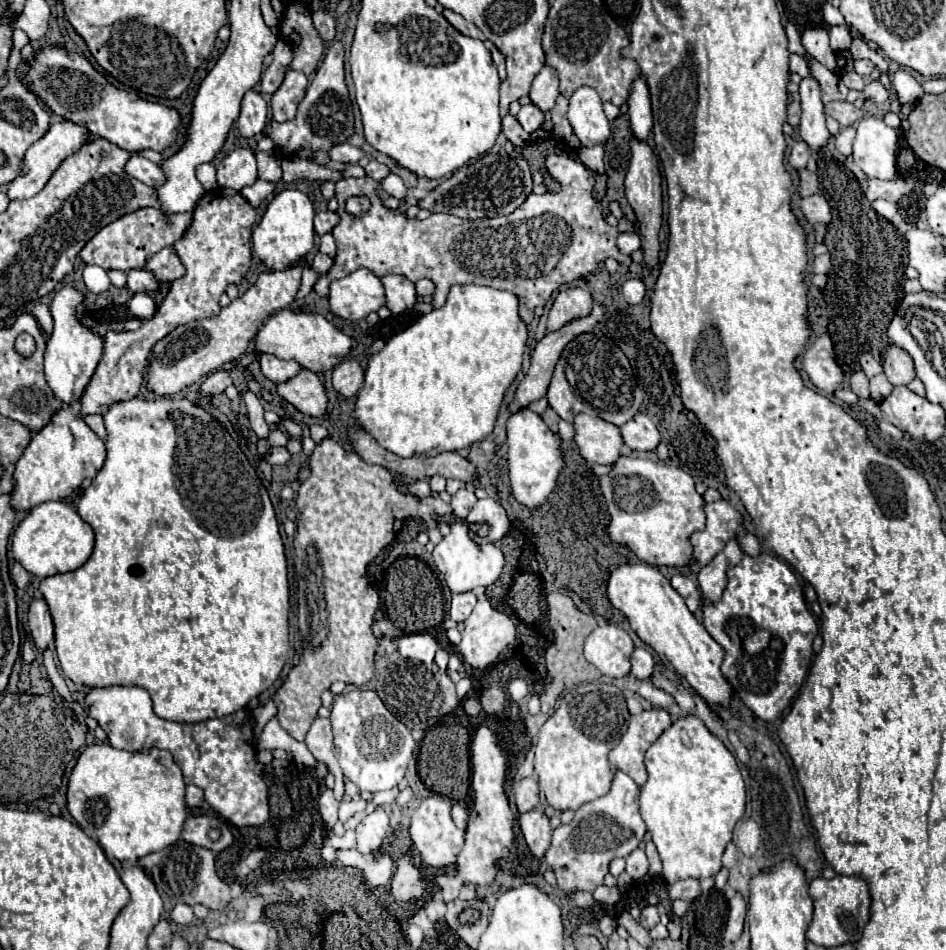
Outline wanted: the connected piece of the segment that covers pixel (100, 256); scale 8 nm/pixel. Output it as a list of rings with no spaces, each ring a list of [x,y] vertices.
[[[140,208],[130,214],[120,216],[118,220],[110,222],[108,226],[104,226],[82,248],[80,256],[86,264],[100,266],[104,270],[116,268],[116,270],[126,272],[130,268],[142,268],[142,266],[146,266],[148,258],[152,258],[158,250],[162,250],[164,246],[172,246],[176,240],[180,240],[180,236],[184,234],[184,230],[188,230],[190,224],[192,224],[192,212],[164,216],[158,208]]]

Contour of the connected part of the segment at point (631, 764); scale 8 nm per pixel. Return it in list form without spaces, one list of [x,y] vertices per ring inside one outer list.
[[[662,708],[644,710],[630,718],[628,730],[622,736],[620,744],[610,752],[610,762],[626,772],[638,786],[646,782],[646,768],[644,768],[644,754],[650,744],[672,724],[670,714]]]

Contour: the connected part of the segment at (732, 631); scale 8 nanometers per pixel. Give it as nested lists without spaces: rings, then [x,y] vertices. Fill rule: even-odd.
[[[760,554],[748,556],[728,568],[728,584],[718,602],[708,602],[704,598],[704,628],[708,634],[724,648],[722,674],[732,684],[736,696],[762,720],[776,720],[792,702],[796,692],[800,690],[808,668],[812,664],[812,640],[818,634],[818,624],[812,612],[806,606],[802,588],[786,562],[776,556]]]

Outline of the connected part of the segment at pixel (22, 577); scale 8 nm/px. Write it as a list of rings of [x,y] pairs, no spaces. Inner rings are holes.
[[[18,562],[11,569],[11,577],[18,589],[27,587],[32,579],[31,575]]]

